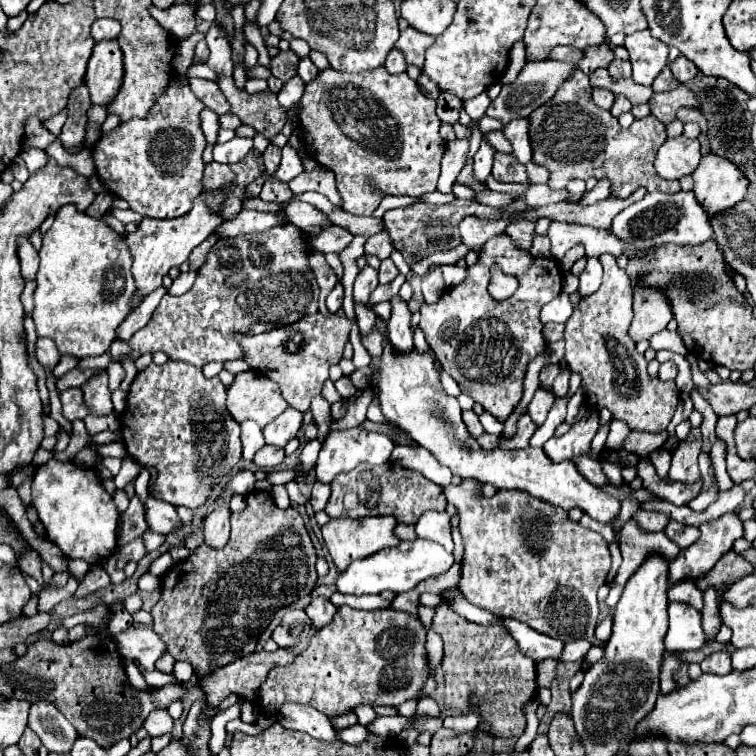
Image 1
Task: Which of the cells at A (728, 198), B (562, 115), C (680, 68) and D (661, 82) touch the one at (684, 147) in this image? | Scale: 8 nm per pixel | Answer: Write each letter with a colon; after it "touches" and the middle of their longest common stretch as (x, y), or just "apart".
A: touches (697, 166)
B: touches (656, 169)
C: apart
D: apart

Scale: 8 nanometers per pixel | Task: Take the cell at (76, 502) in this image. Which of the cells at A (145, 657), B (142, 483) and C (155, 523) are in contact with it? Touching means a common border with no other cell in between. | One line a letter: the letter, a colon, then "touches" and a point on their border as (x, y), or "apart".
A: apart
B: apart
C: apart

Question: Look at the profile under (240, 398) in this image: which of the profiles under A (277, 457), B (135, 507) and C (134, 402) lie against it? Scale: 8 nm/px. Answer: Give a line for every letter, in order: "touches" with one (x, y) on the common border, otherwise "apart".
A: apart
B: apart
C: touches (228, 410)

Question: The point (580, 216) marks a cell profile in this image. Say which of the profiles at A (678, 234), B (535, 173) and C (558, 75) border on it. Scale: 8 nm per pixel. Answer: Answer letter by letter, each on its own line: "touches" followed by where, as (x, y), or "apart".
A: touches (625, 208)
B: apart
C: apart

